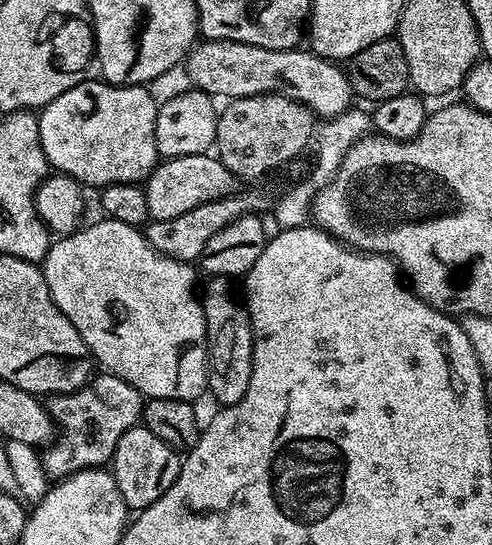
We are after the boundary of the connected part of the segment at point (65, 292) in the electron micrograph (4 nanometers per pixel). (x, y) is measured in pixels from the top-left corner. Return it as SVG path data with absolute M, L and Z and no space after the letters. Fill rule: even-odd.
M109 218L101 219L97 224L90 225L89 228L87 226L81 227L69 235L61 235L51 241L48 253L42 261L46 286L58 306L58 310L62 310L62 314L66 314L66 318L70 318L74 330L78 330L78 334L82 334L82 342L86 342L93 361L99 367L101 364L104 367L101 369L107 375L122 378L122 382L134 386L134 390L138 390L140 395L148 400L180 399L191 402L196 396L205 392L208 387L208 335L206 334L204 306L198 295L198 284L196 288L197 269L191 263L163 256L158 250L154 250L147 235L139 227Z

